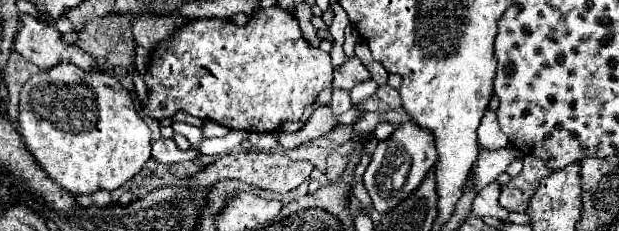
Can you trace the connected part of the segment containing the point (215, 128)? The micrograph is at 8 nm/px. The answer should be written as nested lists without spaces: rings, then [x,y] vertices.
[[[208,121],[204,127],[202,127],[202,135],[204,137],[222,137],[228,133],[228,127],[220,125],[220,123],[214,123],[214,121]]]

